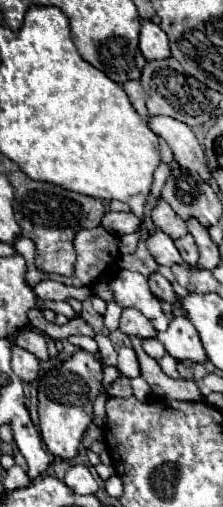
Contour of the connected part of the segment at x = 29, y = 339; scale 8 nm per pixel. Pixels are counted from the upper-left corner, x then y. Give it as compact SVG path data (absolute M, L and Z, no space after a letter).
M22 330L16 336L16 344L22 346L24 350L32 352L40 360L48 360L48 348L46 348L46 338L34 330Z

